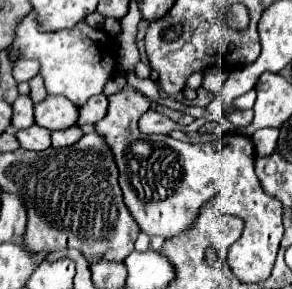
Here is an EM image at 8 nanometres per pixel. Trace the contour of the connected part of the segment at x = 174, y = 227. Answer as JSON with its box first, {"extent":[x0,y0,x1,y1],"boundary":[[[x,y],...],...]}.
{"extent":[96,86,226,238],"boundary":[[[126,86],[120,92],[108,96],[108,112],[96,124],[96,132],[106,138],[116,158],[124,204],[138,222],[140,230],[148,236],[172,238],[190,228],[202,204],[216,194],[216,178],[222,168],[222,152],[226,144],[186,144],[174,140],[172,136],[146,136],[138,130],[138,118],[148,108],[150,100],[142,92]]]}

